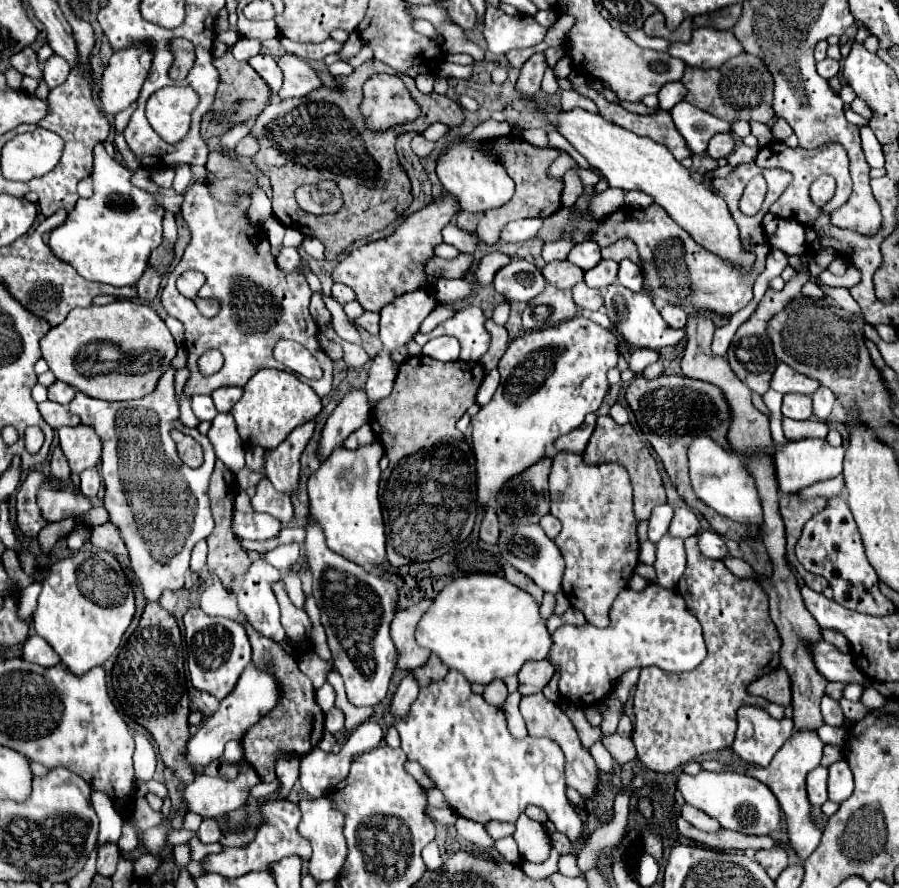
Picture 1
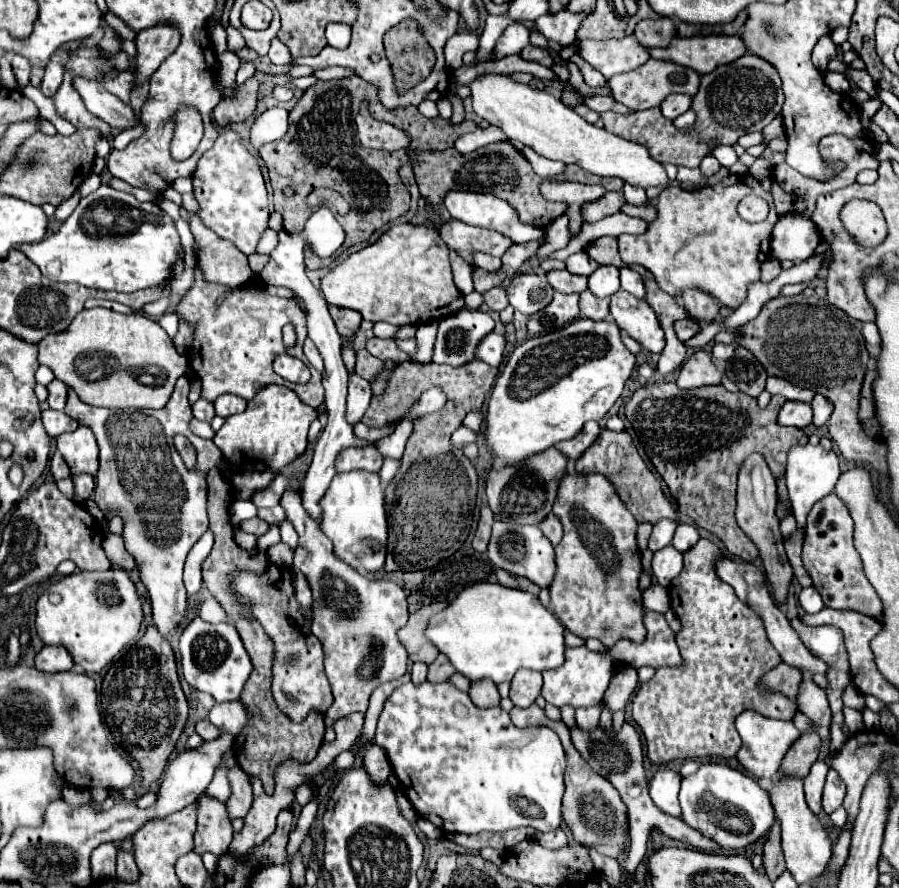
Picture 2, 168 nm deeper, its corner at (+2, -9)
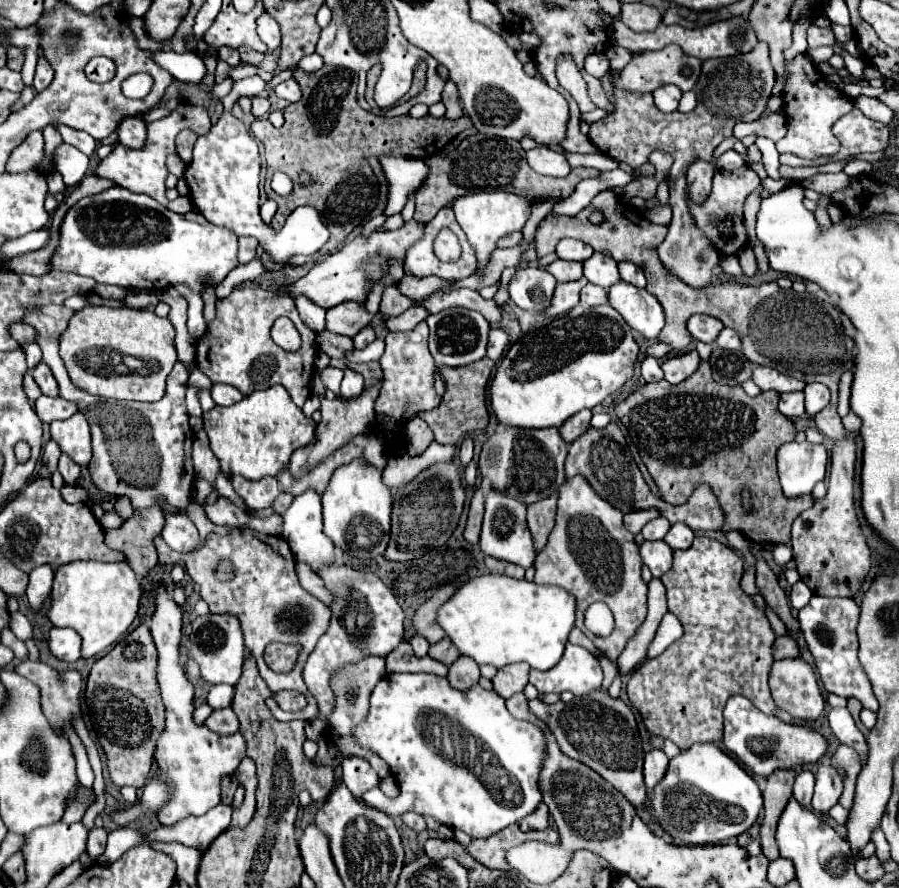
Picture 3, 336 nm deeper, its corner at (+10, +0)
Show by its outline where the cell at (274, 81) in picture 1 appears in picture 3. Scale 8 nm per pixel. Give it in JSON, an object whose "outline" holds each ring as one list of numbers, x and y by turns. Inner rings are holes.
{"outline":[[289,79,289,81,279,83,273,91,275,91,277,97,281,97,281,99,285,99,285,101,289,101,289,103,301,99,301,89,299,89,299,85,297,85,295,79]]}

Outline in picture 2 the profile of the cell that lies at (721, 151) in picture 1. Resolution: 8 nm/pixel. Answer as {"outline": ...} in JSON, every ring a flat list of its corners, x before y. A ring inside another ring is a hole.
{"outline":[[707,156,707,158,703,158,703,162,701,162,701,166,699,166,699,170,701,170,705,176,713,176,713,174,717,174,719,168,721,168,721,164,717,162,715,156]]}

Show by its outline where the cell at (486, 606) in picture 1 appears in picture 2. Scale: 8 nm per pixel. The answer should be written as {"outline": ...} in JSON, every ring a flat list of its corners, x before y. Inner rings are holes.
{"outline":[[479,582,465,588,445,610,435,614,427,626,427,638,447,654,457,672,469,680,491,678,495,684,511,680,519,668,549,670,565,662,565,626,539,602,537,596]]}

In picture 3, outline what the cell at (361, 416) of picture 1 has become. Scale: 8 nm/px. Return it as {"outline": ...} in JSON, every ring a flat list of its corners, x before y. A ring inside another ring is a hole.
{"outline":[[345,369,345,377,341,381,341,395,345,399,355,399,355,397,359,397,361,391,363,391,363,377,355,371]]}

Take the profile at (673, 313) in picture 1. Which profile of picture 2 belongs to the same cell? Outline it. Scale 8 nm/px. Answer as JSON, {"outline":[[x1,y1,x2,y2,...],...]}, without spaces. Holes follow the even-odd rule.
{"outline":[[679,320,679,322,675,322,675,332,677,332,679,340,685,342,685,340,697,336,701,332,701,326,695,324,693,320]]}

